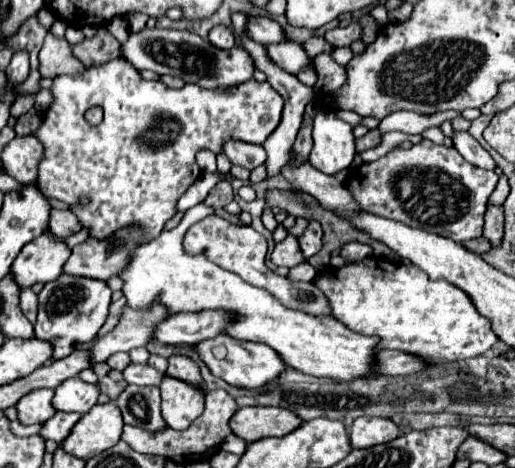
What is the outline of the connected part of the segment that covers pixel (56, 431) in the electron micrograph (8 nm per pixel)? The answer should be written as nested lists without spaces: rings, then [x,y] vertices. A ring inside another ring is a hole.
[[[55,413],[53,419],[49,419],[49,423],[45,423],[39,431],[39,435],[43,439],[51,439],[55,443],[63,443],[63,439],[71,433],[73,425],[79,421],[79,413]]]

